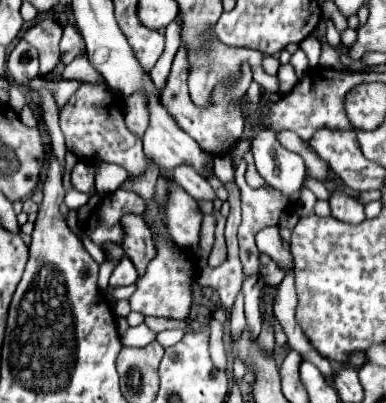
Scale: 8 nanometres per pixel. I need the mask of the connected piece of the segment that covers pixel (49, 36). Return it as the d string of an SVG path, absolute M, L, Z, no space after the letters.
M44 18L36 26L30 26L24 32L24 40L28 40L40 54L40 76L46 76L60 64L58 42L62 38L62 26L52 18Z

